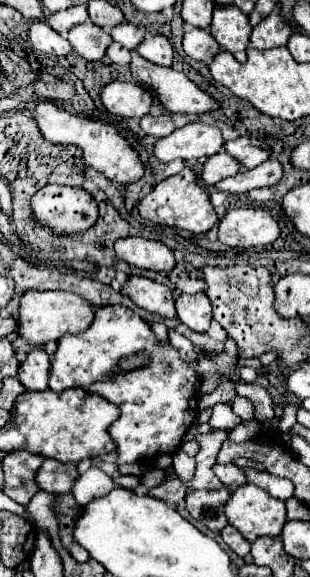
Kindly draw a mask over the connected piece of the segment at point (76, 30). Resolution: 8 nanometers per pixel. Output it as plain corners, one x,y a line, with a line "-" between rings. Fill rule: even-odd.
88,21
72,27
68,33
68,41
80,57
88,61
98,61
104,57
106,47
112,43
112,37
106,29
100,29
98,25

